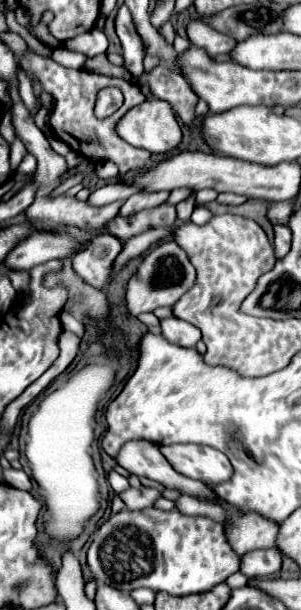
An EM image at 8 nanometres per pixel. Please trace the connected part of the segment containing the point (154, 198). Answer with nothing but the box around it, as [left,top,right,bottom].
[121,192,169,216]

